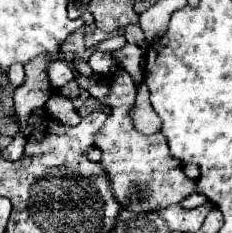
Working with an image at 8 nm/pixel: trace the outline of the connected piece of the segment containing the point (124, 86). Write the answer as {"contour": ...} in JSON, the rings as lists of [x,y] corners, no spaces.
{"contour":[[[116,71],[112,77],[112,97],[108,95],[108,105],[112,107],[112,113],[98,131],[94,147],[102,151],[100,165],[108,175],[112,193],[116,201],[122,205],[122,209],[132,213],[134,211],[152,213],[170,207],[174,203],[180,203],[184,197],[192,195],[196,191],[196,183],[184,175],[182,163],[170,157],[168,141],[164,135],[160,133],[142,135],[140,131],[136,131],[130,119],[134,101],[136,101],[136,83],[126,71]]]}

